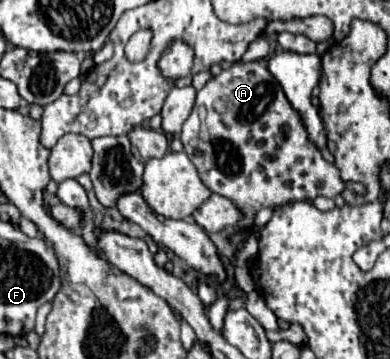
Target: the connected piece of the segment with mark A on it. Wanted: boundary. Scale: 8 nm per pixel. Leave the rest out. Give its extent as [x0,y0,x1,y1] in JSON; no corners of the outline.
[180,62,346,238]

